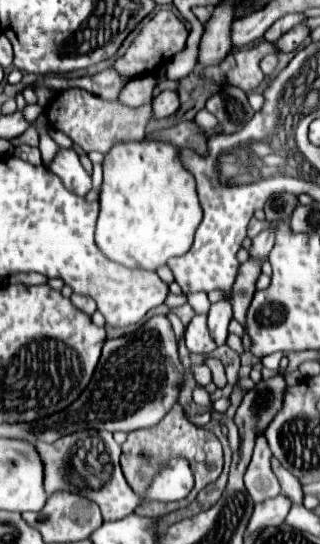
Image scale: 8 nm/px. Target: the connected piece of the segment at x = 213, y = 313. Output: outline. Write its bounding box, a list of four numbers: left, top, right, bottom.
[208,302,232,346]

